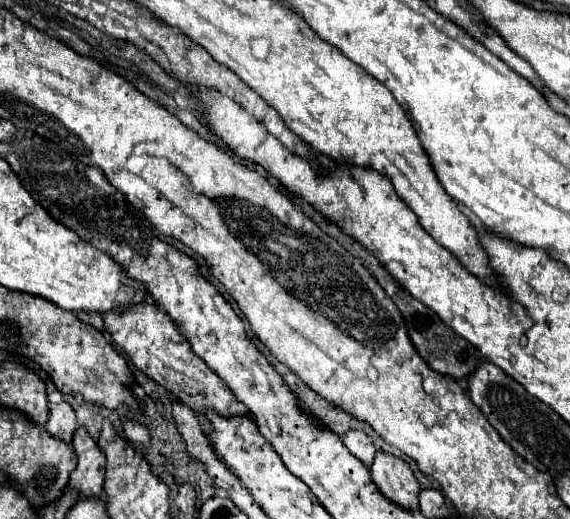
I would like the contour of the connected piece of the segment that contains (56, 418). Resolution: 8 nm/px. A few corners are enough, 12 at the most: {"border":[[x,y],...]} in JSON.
{"border":[[67,401],[49,405],[47,433],[71,445],[77,429]]}

